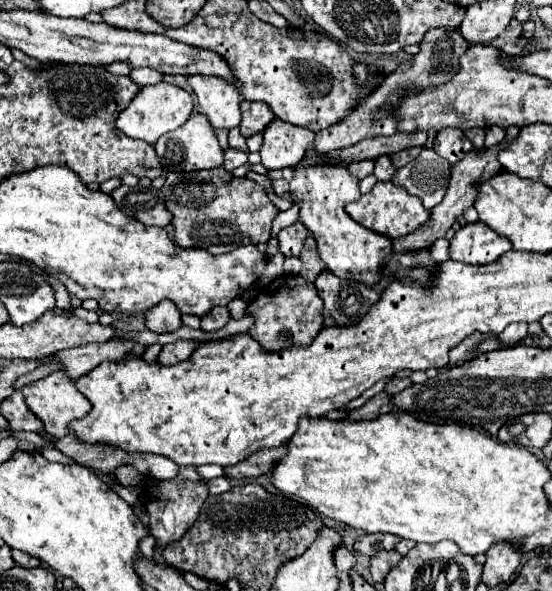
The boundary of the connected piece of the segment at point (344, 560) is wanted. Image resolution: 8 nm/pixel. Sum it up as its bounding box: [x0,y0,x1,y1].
[334,546,356,572]

